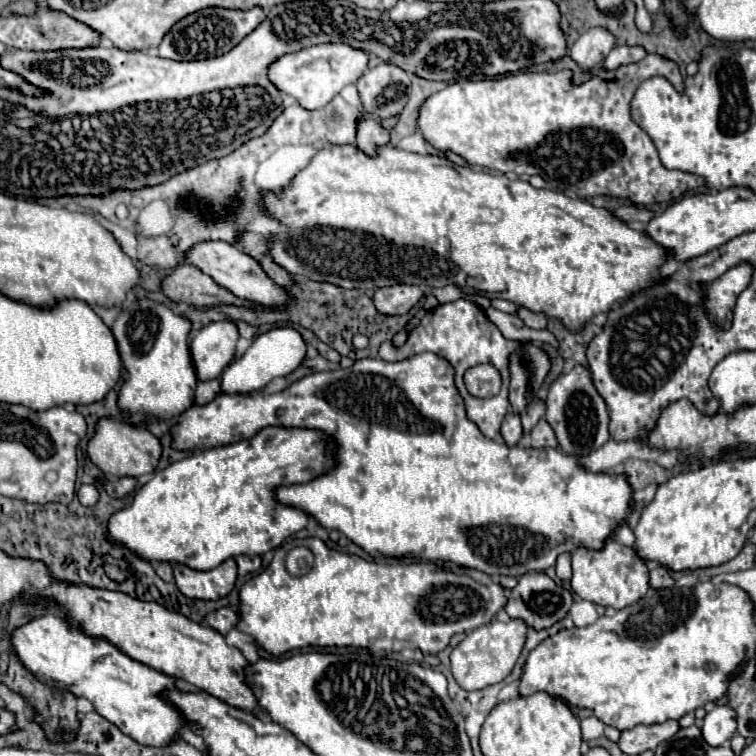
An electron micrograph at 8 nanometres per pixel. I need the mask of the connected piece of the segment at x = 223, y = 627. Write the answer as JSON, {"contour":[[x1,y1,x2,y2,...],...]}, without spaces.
{"contour":[[221,607,221,609,213,611,213,613,209,613,209,615,205,617,205,623,207,623,211,629,219,631,221,635,225,635,225,633,229,633,229,631,235,627,235,623,237,623,237,613,231,611,231,609,227,609,227,607]]}

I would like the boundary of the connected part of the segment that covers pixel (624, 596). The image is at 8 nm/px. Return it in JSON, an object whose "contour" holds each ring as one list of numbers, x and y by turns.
{"contour":[[607,539,603,549,579,547,571,551,571,559,573,559,571,587,581,599,587,599,603,607,623,609,643,599,649,591,649,569,645,561,639,561,631,547,623,547,613,539]]}

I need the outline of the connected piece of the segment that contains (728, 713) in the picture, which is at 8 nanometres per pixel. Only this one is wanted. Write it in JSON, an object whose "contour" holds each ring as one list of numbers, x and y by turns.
{"contour":[[717,705,713,711,709,711,703,719,703,739,711,747,719,747,727,743,737,731,737,721,735,721,735,711,727,705]]}

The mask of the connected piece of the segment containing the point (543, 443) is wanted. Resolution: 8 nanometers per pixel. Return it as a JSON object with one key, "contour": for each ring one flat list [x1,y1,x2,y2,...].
{"contour":[[541,419,541,421,533,427,533,431,531,431,531,445,537,447,537,449,539,449,539,447,553,447,553,449,559,447,555,433,553,433,551,425,549,425,545,419]]}

